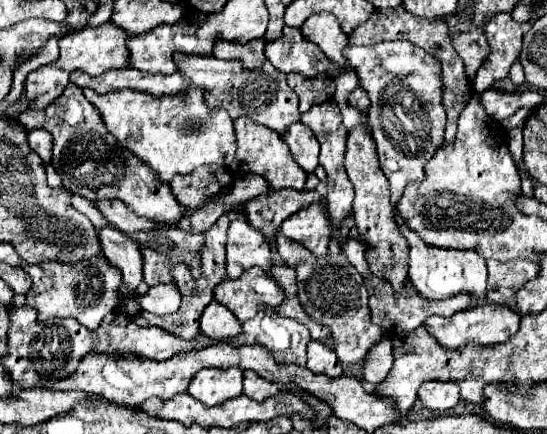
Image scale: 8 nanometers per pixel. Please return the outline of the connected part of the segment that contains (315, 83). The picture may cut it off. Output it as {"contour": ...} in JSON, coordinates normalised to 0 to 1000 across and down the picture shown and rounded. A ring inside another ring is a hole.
{"contour":[[[528,168],[525,191],[547,224],[547,256],[550,260],[565,256],[576,237],[590,237],[609,224],[609,182],[601,182],[601,177],[558,182],[547,168]]]}

